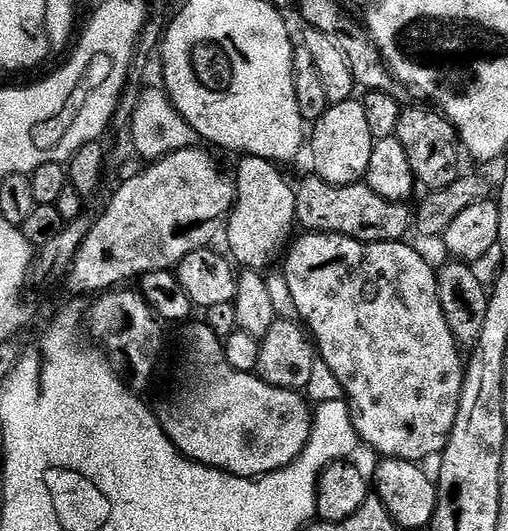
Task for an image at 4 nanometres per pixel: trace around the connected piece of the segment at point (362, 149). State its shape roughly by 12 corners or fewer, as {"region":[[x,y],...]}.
{"region":[[355,98],[328,106],[309,132],[314,175],[366,177],[375,137]]}

